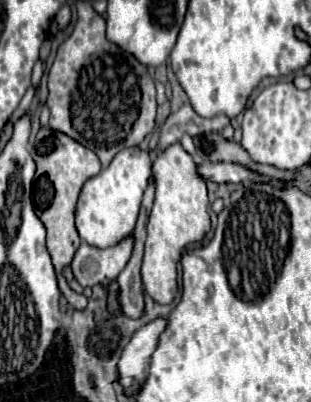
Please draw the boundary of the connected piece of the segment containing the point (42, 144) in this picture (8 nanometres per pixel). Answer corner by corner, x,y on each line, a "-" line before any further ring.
42,128
38,132
36,142
32,146
32,156
34,156
34,162
38,166
36,168
36,180
34,180
34,198
32,198
34,210
36,210
36,216
42,220
42,224
48,230
48,252
52,256
52,264
54,264
54,270
58,274
60,292
72,308
80,310
86,306
88,300
86,300
86,296
76,294
68,286
62,270
64,270
64,266
68,266
72,262
72,258
80,246
80,238
78,238
78,232
74,228
76,198
80,194
82,184
100,172
100,160
90,148
84,148
76,140
70,140
66,134
52,132
50,128

